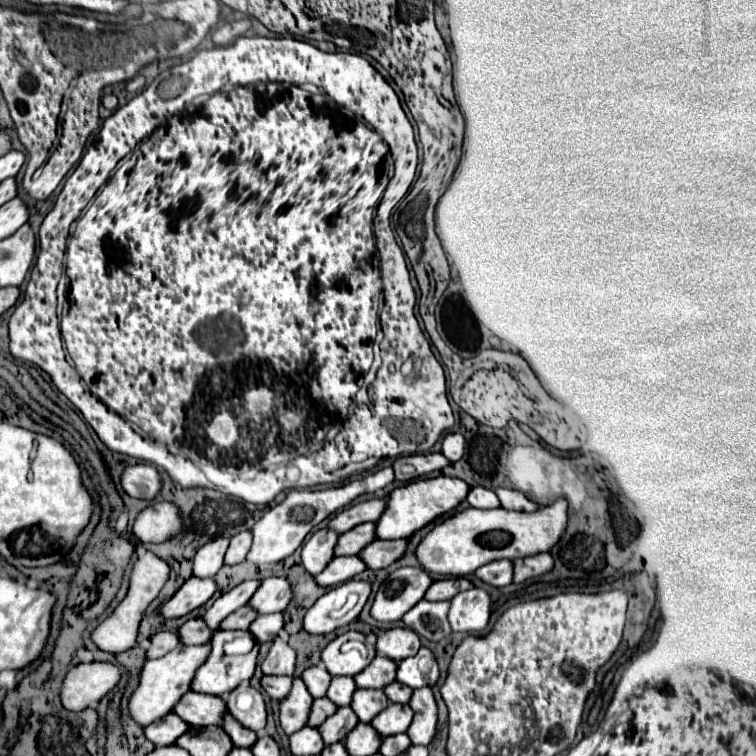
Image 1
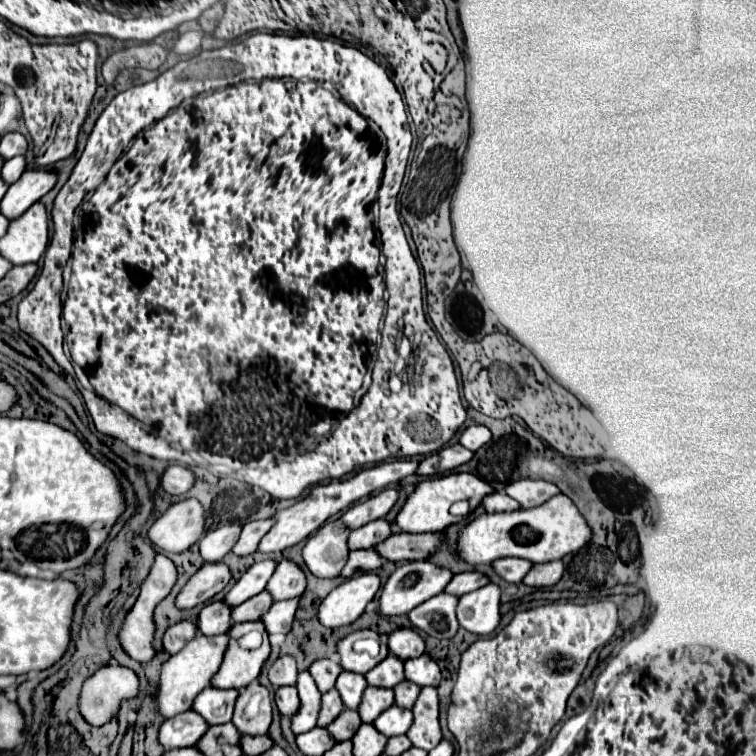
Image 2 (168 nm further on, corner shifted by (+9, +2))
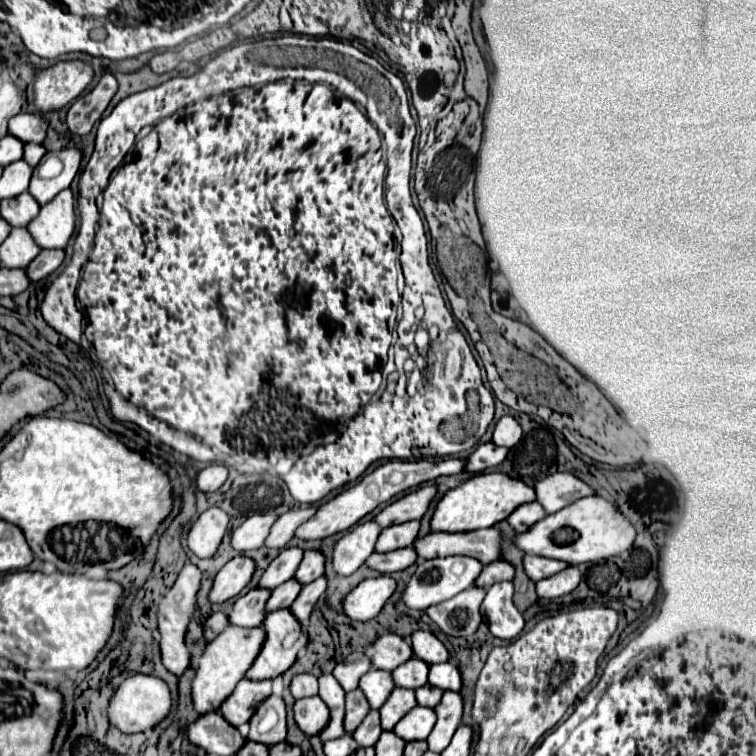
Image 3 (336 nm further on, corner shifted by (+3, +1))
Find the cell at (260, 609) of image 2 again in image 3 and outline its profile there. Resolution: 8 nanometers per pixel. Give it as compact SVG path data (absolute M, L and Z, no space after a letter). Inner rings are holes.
M290 578L288 582L284 582L282 586L272 590L272 596L268 600L268 612L280 610L280 608L290 608L292 602L298 598L302 590L302 584L296 578Z

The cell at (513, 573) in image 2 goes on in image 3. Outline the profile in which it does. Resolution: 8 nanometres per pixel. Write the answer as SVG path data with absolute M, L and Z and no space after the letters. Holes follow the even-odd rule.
M528 554L524 558L524 568L526 568L526 574L538 582L542 578L550 578L558 572L562 572L564 568L568 568L570 564L568 562L562 562L562 560L552 560L552 558L544 558L544 556L534 556L534 554Z

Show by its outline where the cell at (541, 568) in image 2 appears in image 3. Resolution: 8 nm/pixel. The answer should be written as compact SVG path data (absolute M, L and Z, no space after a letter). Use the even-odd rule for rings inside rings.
M570 566L550 578L544 578L536 582L536 592L540 598L558 598L564 594L570 594L574 588L578 588L582 580L582 574L576 566Z

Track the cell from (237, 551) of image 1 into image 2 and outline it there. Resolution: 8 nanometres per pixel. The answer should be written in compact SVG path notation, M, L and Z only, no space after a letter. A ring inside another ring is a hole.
M264 519L264 521L248 521L242 525L242 533L238 537L238 541L232 547L234 555L252 555L256 553L256 545L260 541L260 537L272 527L272 519Z

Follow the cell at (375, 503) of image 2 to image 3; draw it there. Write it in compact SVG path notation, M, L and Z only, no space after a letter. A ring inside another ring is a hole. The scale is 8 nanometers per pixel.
M436 484L420 486L418 490L398 498L390 506L386 506L374 520L378 524L382 524L384 528L394 526L394 524L404 524L404 522L410 522L410 520L420 520L426 514L430 502L434 500L436 492L438 492Z

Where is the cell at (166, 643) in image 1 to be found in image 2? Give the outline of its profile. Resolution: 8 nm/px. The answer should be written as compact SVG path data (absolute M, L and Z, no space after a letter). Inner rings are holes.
M180 621L176 625L170 625L164 633L164 639L162 639L164 651L168 651L170 655L178 653L186 645L186 641L190 641L194 635L196 635L194 621Z

